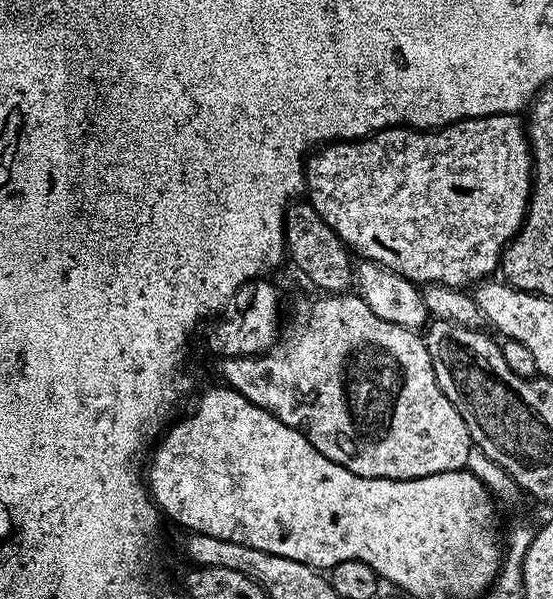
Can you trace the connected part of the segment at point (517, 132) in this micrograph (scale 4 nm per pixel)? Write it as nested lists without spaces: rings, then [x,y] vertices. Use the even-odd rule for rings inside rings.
[[[502,112],[496,116],[459,120],[456,124],[449,124],[446,128],[438,130],[416,130],[402,126],[385,128],[381,132],[376,132],[374,136],[361,140],[332,142],[320,147],[305,165],[305,196],[313,210],[321,214],[323,221],[339,235],[356,257],[372,260],[374,264],[380,264],[381,267],[412,280],[417,286],[442,284],[445,288],[463,290],[468,287],[466,284],[478,285],[500,271],[503,252],[523,227],[523,220],[527,216],[527,206],[531,202],[532,179],[531,142],[527,138],[524,121],[518,115]]]

